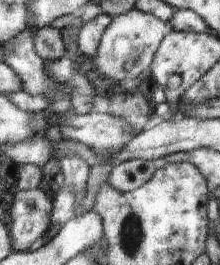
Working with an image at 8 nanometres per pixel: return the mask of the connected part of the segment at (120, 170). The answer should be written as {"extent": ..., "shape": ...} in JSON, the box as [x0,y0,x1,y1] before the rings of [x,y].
{"extent":[108,158,155,193],"shape":[[[144,158],[126,160],[124,163],[112,167],[108,185],[120,193],[128,193],[147,183],[155,171],[154,161]]]}

